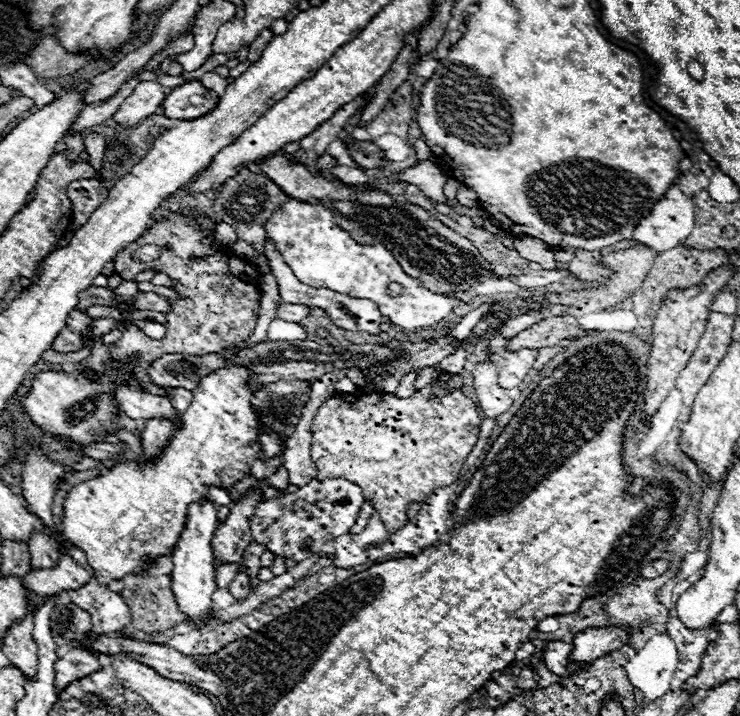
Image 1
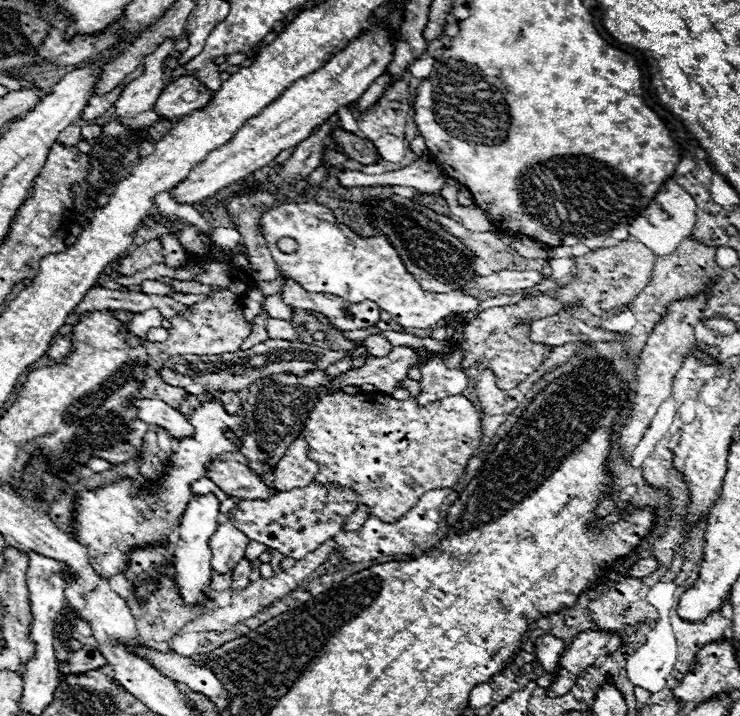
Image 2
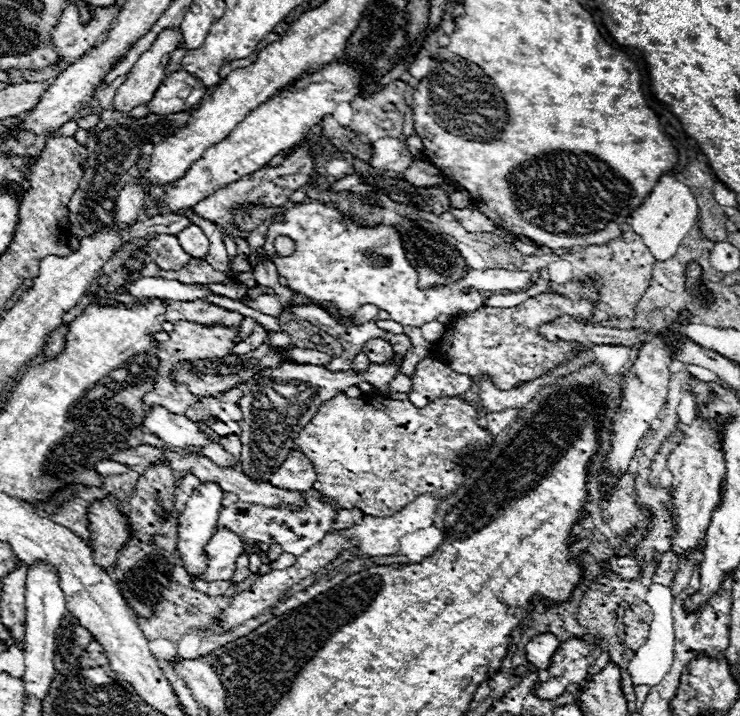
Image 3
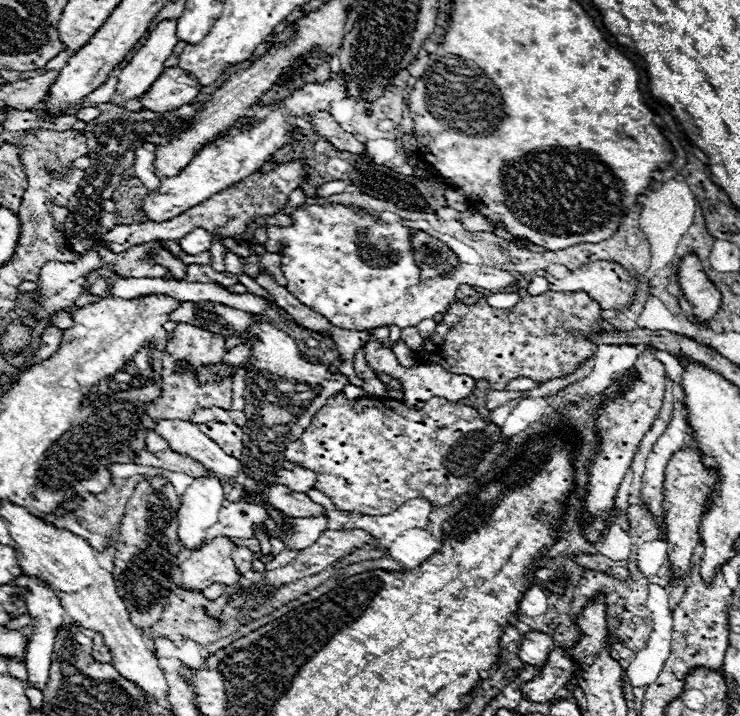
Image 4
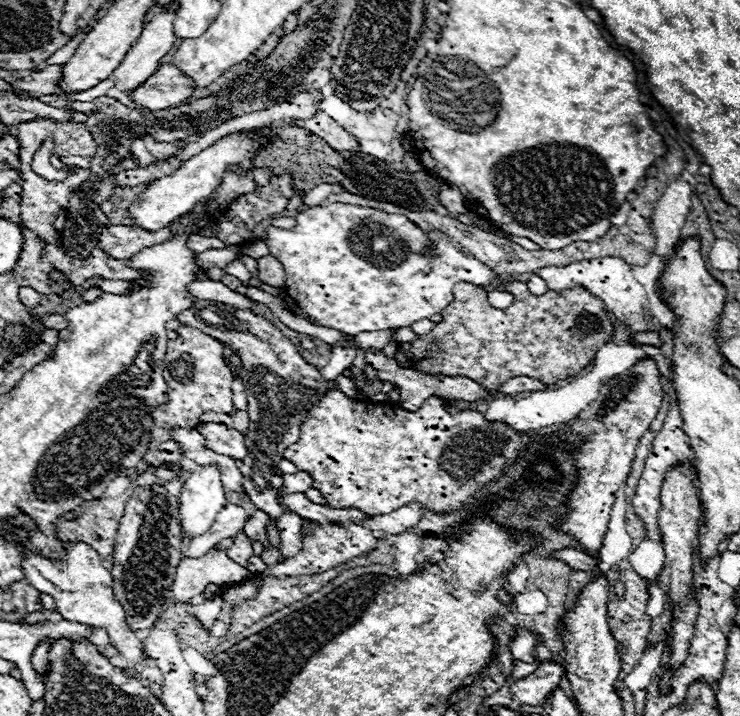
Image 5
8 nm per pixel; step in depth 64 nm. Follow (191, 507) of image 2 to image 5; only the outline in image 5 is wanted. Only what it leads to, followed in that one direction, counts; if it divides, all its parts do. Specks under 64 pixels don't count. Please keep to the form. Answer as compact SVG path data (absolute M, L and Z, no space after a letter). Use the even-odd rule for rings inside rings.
M196 466L180 494L180 522L186 538L204 534L224 508L226 496L216 466Z

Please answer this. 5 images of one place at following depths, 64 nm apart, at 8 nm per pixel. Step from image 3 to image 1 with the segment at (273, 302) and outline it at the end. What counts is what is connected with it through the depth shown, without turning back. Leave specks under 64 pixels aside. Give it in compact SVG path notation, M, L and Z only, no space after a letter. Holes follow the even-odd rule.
M280 304L278 306L278 316L288 320L288 322L300 322L304 318L308 318L312 308L308 308L306 304L298 304L298 306L290 306L290 304Z

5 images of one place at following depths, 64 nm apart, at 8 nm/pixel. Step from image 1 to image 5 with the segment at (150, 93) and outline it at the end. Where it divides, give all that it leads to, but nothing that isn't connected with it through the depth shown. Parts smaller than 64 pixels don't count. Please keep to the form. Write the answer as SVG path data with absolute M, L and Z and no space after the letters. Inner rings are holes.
M154 6L148 16L146 16L146 24L142 30L142 36L134 42L134 46L128 50L128 54L124 56L122 64L114 70L114 78L116 78L116 88L120 92L132 92L132 88L138 88L140 84L144 84L144 80L148 80L148 76L152 76L152 72L156 72L156 68L160 66L160 60L168 54L168 50L174 46L176 42L176 34L174 34L174 12L164 10L162 6Z

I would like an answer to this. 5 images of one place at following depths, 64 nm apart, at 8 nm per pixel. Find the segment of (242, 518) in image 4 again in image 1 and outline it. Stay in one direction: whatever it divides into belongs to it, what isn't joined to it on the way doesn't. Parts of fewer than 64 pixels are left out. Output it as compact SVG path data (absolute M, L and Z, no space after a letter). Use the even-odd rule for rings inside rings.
M344 478L312 480L294 494L260 502L250 518L250 532L254 542L264 544L270 552L294 562L302 562L314 554L320 554L322 544L328 540L348 534L358 518L362 502L364 496L360 486Z

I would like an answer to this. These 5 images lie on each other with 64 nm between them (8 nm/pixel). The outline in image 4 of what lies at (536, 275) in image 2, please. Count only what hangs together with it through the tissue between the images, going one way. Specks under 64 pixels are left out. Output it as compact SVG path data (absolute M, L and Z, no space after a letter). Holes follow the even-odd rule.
M310 204L300 206L292 214L292 226L268 226L268 240L264 248L268 252L276 252L276 244L286 242L286 250L280 260L280 270L286 276L286 288L306 306L324 314L332 324L348 330L366 330L380 328L388 324L396 324L400 328L418 326L422 320L434 318L436 314L444 314L448 306L454 302L454 294L460 284L470 284L496 293L500 288L516 286L518 276L490 268L490 266L470 266L460 262L456 270L446 276L420 280L420 268L412 258L410 244L410 228L402 226L402 222L384 222L376 214L360 212L342 204Z

